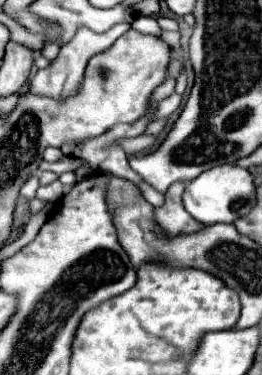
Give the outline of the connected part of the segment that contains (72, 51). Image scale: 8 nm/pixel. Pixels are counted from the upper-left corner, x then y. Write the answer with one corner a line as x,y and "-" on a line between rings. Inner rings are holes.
118,24
118,26
114,26
112,30
108,30
106,34
94,34
94,32
90,32
88,28
80,28
78,34
76,34
68,44
64,44
64,46
60,48
60,54
50,62
50,66
36,72
36,76
30,80
28,92
30,92
30,94
38,94
38,96
56,98
56,100
78,94
80,82
82,82
82,76
84,76
84,70
86,70
88,60
90,60
94,54
98,54
98,52
110,48
110,46
114,44
114,40
120,38
126,30
130,30
130,24

